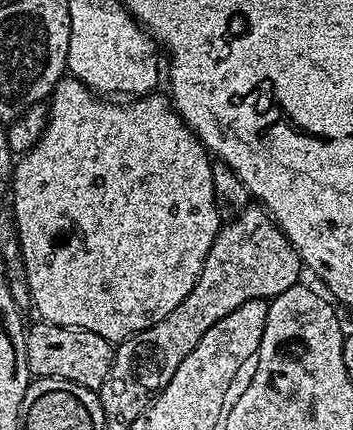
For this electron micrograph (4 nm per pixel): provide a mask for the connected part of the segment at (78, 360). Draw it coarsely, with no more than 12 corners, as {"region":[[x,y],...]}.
{"region":[[40,320],[25,336],[33,378],[100,391],[114,343]]}

